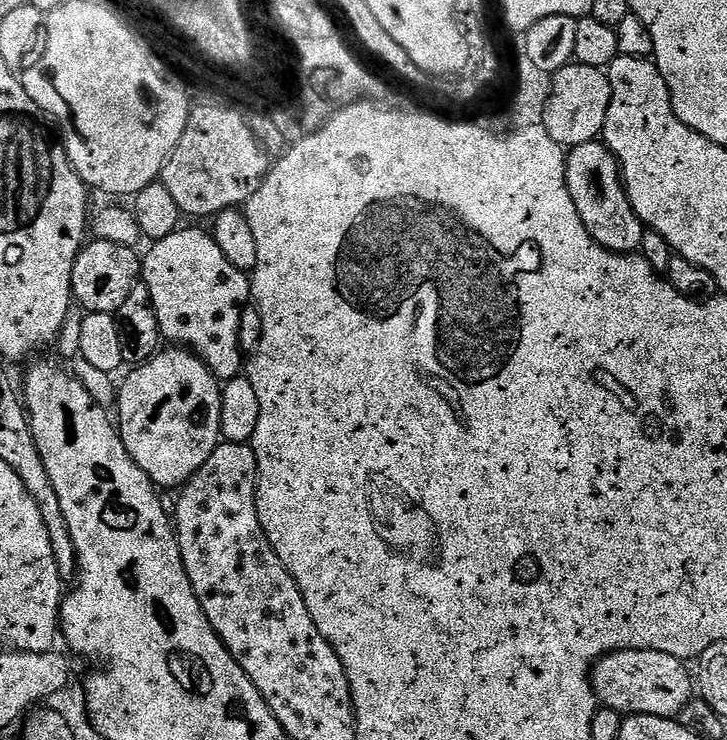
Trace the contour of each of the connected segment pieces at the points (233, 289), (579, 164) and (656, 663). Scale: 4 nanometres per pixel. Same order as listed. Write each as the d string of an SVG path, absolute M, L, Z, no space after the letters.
M181 227L170 238L155 241L149 248L152 249L142 256L142 283L150 290L161 337L193 352L221 382L241 375L246 356L240 353L240 319L244 316L244 303L250 300L249 277L238 266L226 262L226 254L218 250L216 241L205 229L203 232L200 228Z
M603 142L583 144L571 149L566 159L566 182L570 198L574 198L574 206L586 230L595 238L596 243L606 250L625 254L635 253L640 247L646 229L630 206L620 174L620 163L616 161L608 145Z
M658 650L611 652L592 666L592 689L605 708L618 710L624 716L654 714L679 717L680 711L694 696L694 676L685 661Z

